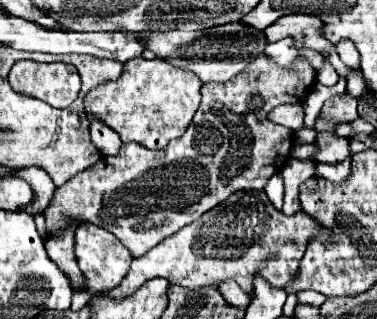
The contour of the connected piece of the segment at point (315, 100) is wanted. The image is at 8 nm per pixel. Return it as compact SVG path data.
M340 78L338 84L332 86L332 88L326 88L326 86L322 86L322 84L316 82L316 84L310 88L310 94L308 94L308 98L304 100L304 104L302 104L302 108L304 108L304 128L314 128L316 116L318 116L318 112L322 110L324 102L326 102L330 96L334 96L334 94L342 94L344 88L346 88L346 80L344 80L344 78Z

